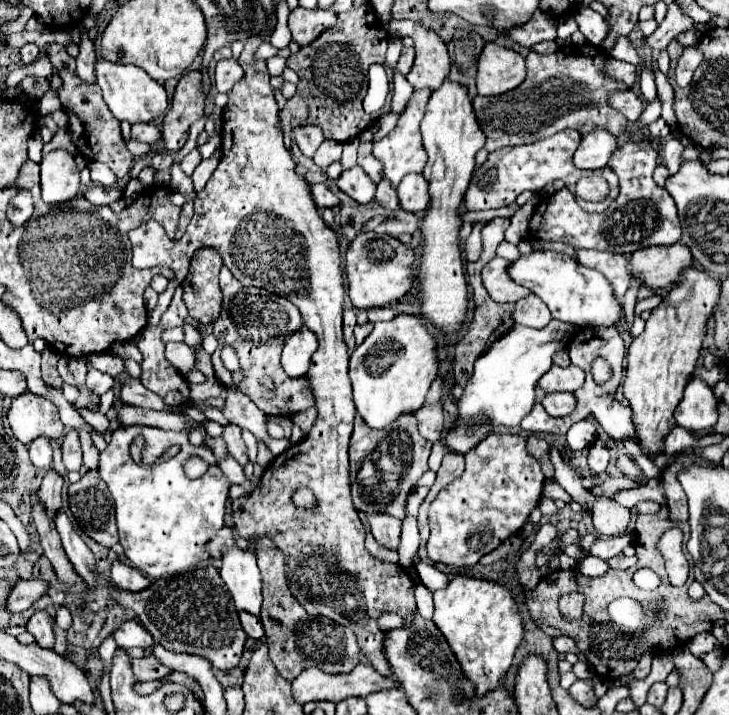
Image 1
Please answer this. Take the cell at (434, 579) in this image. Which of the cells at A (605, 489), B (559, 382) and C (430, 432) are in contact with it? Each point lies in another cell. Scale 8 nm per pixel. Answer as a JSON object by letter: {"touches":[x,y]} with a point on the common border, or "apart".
{"A":"apart","B":"apart","C":"apart"}

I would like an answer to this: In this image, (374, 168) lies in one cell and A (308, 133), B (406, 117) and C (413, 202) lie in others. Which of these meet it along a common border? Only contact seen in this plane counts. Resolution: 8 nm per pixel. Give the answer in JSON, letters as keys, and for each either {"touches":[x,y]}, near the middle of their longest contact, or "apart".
{"A":"apart","B":{"touches":[378,159]},"C":"apart"}

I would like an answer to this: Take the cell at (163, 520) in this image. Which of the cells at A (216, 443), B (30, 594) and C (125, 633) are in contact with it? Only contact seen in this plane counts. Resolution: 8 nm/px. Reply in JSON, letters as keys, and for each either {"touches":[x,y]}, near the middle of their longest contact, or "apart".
{"A":{"touches":[211,451]},"B":"apart","C":"apart"}

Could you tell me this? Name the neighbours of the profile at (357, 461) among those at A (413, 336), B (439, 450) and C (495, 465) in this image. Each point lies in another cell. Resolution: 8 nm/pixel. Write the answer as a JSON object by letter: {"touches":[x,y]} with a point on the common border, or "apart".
{"A":{"touches":[381,428]},"B":{"touches":[428,456]},"C":"apart"}

